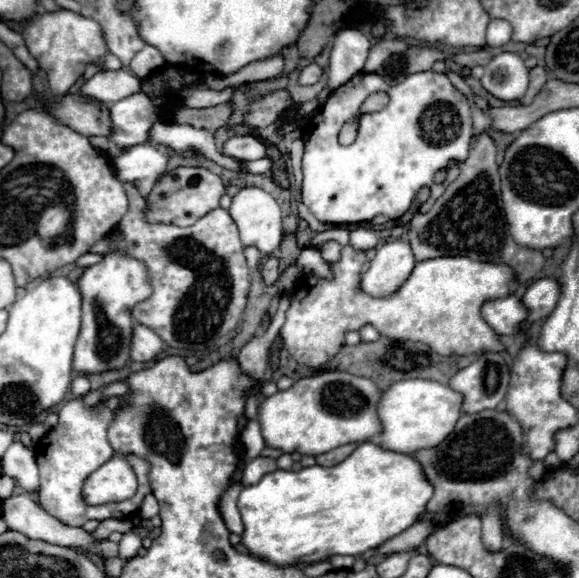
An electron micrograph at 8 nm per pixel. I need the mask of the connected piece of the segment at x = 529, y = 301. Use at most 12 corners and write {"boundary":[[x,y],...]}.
{"boundary":[[558,278],[534,282],[522,298],[530,310],[528,324],[556,308]]}

